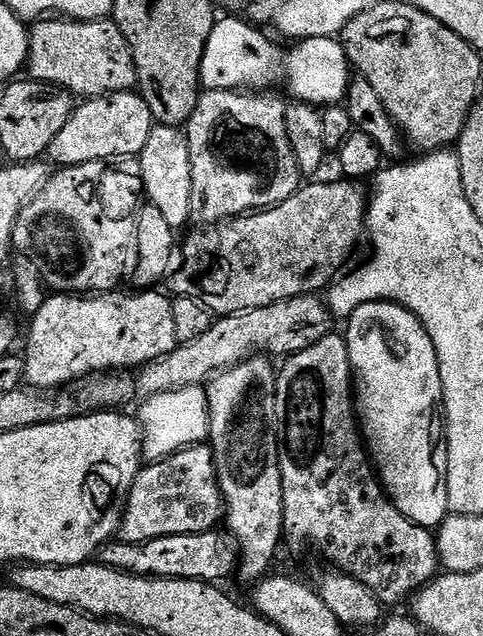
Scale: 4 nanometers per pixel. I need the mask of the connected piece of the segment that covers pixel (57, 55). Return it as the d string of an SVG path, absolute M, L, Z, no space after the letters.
M113 19L39 20L30 29L28 73L33 80L58 85L61 89L73 93L78 99L105 97L107 93L129 93L138 83L134 56L126 37Z

